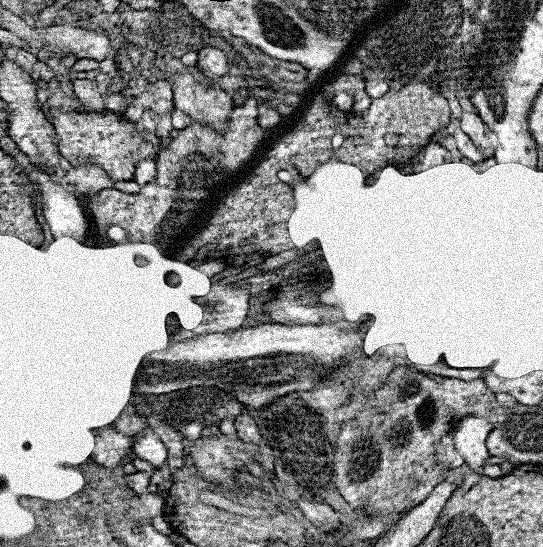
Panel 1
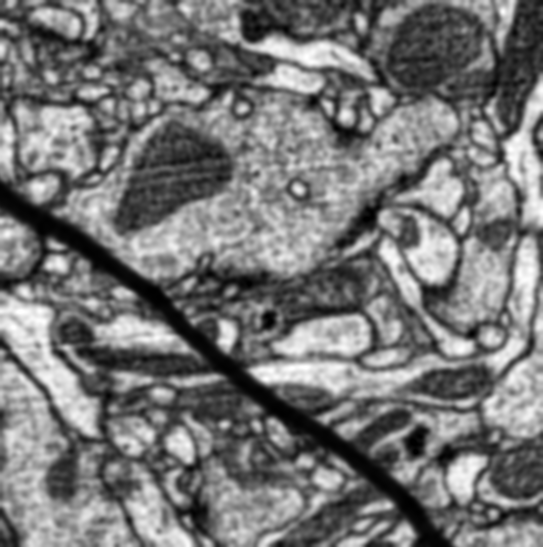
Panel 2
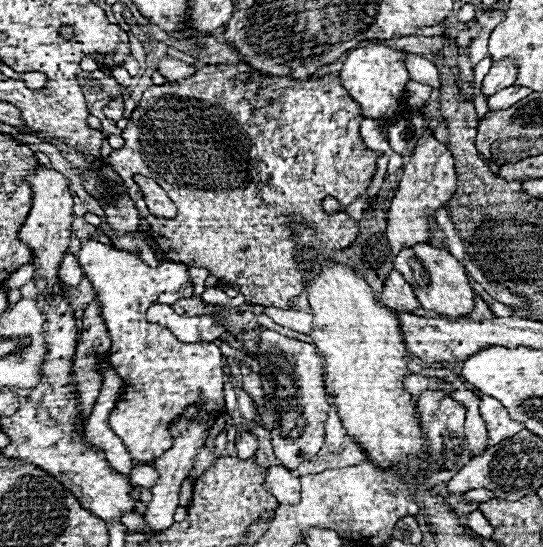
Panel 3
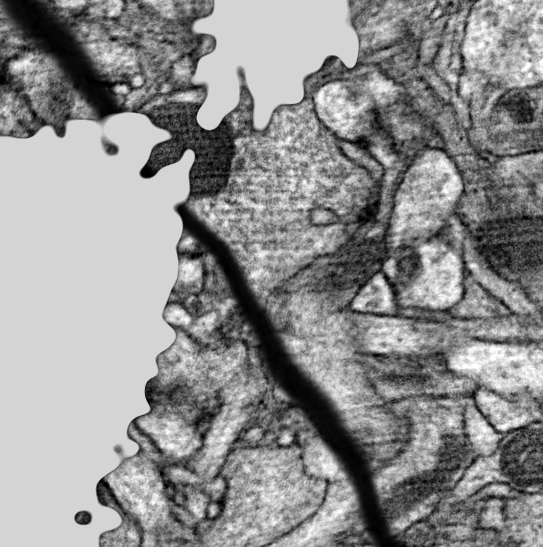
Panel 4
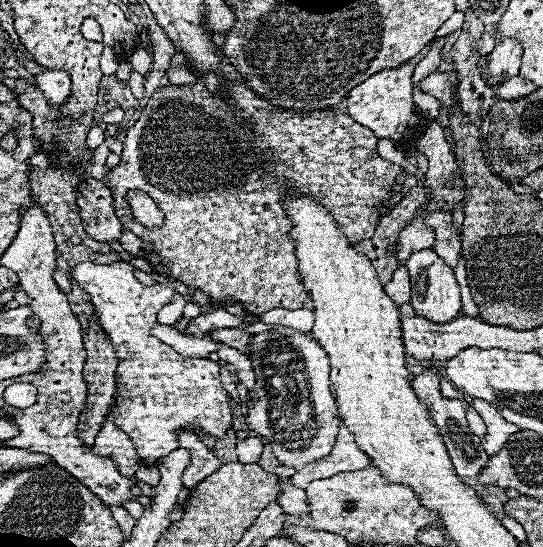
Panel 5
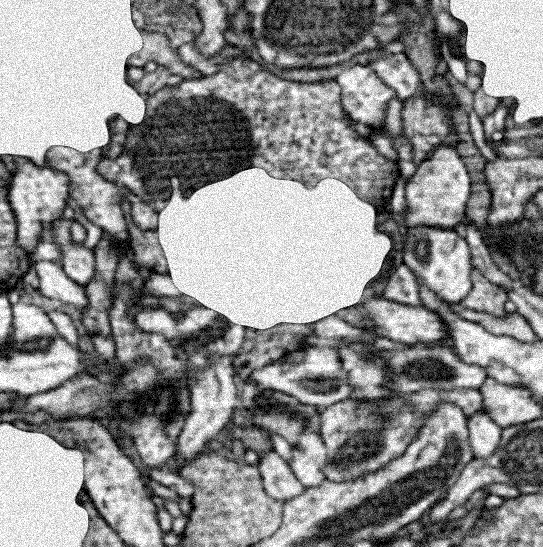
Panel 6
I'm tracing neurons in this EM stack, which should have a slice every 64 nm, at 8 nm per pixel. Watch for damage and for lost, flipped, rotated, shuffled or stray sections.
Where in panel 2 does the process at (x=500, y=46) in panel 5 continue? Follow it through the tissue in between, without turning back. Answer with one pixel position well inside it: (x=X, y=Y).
(x=482, y=133)

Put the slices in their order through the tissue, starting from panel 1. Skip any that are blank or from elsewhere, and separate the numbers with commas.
1, 2, 6, 4, 3, 5

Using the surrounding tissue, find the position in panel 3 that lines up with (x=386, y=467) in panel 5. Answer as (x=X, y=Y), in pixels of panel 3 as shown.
(x=374, y=462)

